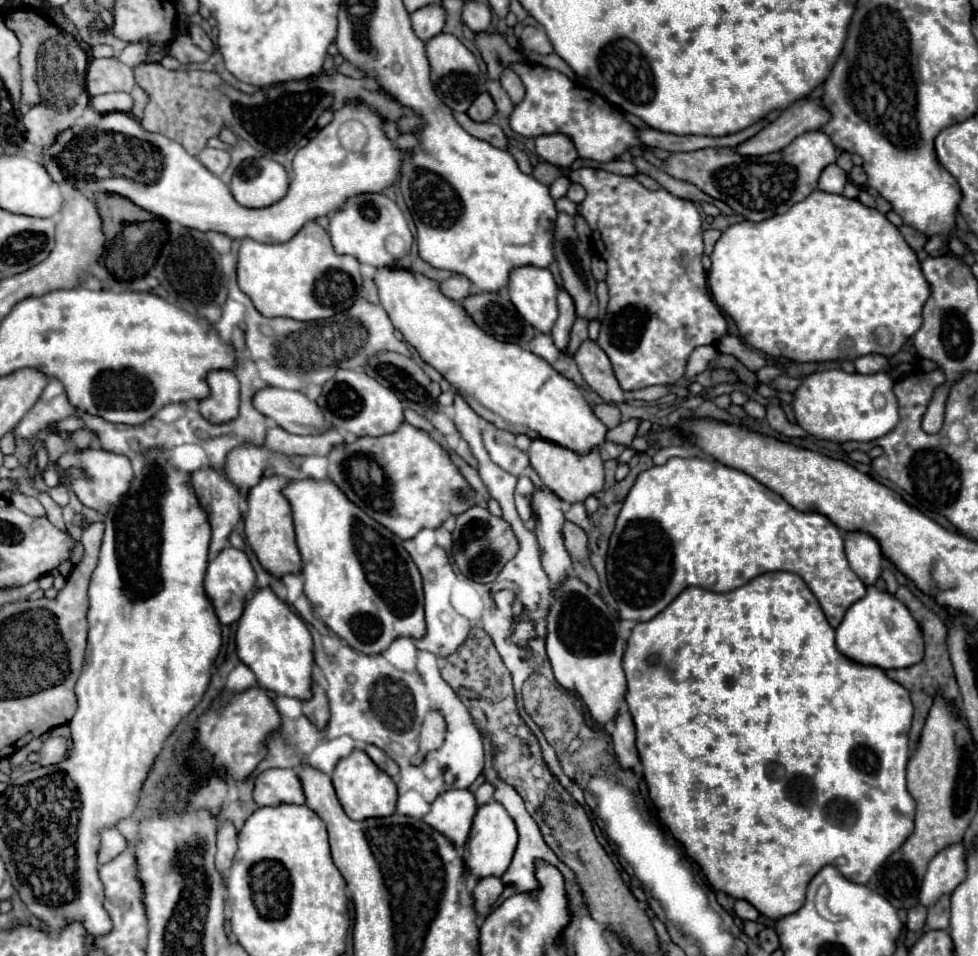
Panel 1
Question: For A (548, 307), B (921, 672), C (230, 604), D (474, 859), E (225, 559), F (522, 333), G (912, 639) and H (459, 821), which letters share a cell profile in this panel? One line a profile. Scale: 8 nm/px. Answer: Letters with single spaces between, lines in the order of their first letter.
A
B
C E
D
F
G
H

